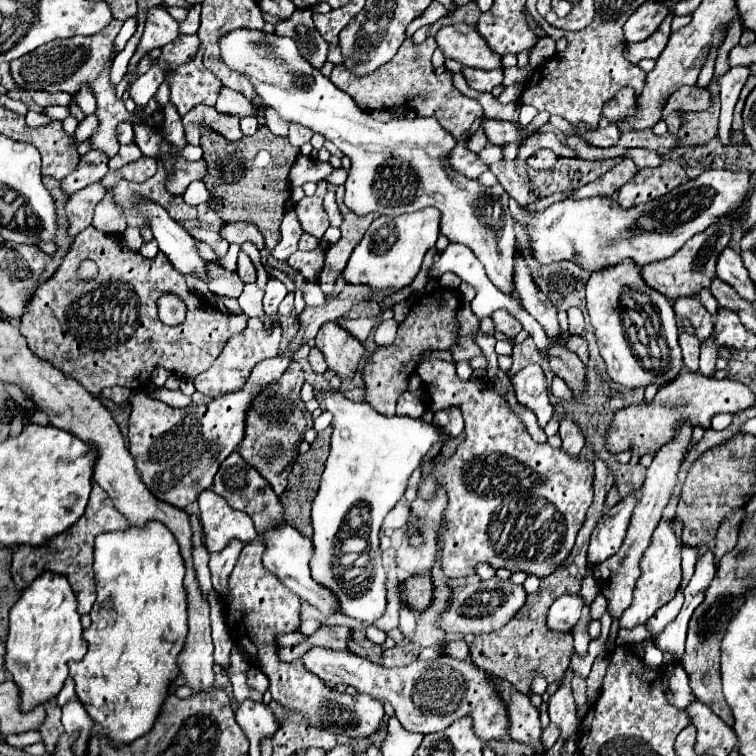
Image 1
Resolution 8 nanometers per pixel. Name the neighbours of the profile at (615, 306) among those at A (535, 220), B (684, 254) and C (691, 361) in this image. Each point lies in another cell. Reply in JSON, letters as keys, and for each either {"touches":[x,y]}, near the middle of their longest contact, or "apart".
{"A":{"touches":[617,264]},"B":{"touches":[651,287]},"C":{"touches":[680,351]}}

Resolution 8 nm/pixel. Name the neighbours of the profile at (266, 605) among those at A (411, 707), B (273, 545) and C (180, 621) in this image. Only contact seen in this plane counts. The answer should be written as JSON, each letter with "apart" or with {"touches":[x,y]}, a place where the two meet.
{"A":{"touches":[315,674]},"B":{"touches":[275,575]},"C":"apart"}

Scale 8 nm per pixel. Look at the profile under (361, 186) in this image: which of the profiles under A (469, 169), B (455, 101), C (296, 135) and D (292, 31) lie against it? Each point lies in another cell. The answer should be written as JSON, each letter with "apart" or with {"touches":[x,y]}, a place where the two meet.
{"A":{"touches":[454,168]},"B":{"touches":[347,94]},"C":{"touches":[303,125]},"D":{"touches":[298,49]}}

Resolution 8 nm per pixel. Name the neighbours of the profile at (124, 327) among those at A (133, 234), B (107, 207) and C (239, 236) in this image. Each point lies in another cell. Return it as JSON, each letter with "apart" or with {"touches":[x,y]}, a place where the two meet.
{"A":{"touches":[127,246]},"B":{"touches":[102,231]},"C":"apart"}

